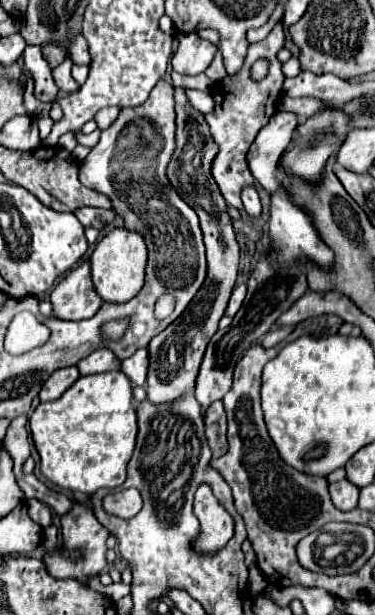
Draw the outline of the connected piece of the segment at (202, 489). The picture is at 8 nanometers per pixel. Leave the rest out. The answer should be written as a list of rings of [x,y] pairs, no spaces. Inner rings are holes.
[[[207,483],[199,485],[195,491],[193,511],[201,523],[193,549],[203,553],[217,553],[233,537],[233,521],[229,519],[231,515],[219,505]]]

